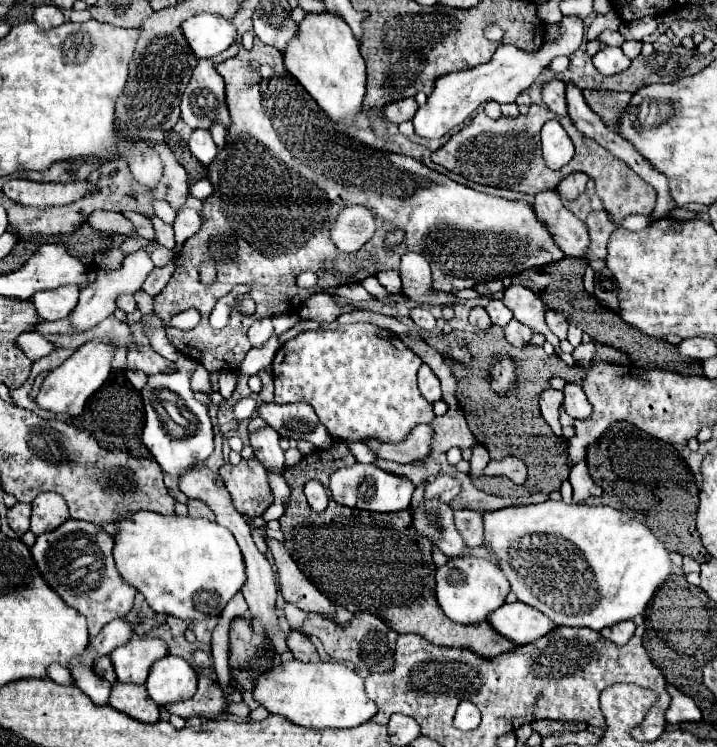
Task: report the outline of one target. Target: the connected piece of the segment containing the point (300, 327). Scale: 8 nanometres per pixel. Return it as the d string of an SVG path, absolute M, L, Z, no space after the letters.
M307 320L303 323L299 323L287 332L283 333L280 337L279 340L282 344L285 342L291 340L295 336L297 336L301 332L305 332L308 330L316 330L320 328L320 324L318 322L315 322L314 320Z

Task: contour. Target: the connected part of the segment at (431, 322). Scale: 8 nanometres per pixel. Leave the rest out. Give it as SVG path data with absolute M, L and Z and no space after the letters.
M417 306L417 308L411 310L409 316L411 316L411 320L413 320L419 328L423 328L423 330L433 330L433 328L435 328L435 318L433 318L433 314L429 312L429 308Z

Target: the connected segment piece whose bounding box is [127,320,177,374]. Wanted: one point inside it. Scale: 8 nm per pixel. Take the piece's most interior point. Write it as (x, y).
(141, 356)

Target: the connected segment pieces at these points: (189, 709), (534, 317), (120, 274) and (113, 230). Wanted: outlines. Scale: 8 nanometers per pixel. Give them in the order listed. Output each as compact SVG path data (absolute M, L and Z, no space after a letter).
M201 676L193 698L169 704L169 706L165 706L165 710L169 714L177 714L181 718L191 718L191 716L217 718L217 716L225 714L223 712L225 706L227 706L227 700L225 700L221 686L217 682L213 682L209 676Z
M511 284L509 288L505 288L503 304L515 314L515 320L529 326L533 332L543 334L546 340L553 345L555 354L559 356L559 352L561 352L560 341L545 324L545 308L547 306L537 294L533 294L525 286Z
M141 248L141 250L133 252L133 254L129 254L129 256L125 258L123 266L121 266L117 272L101 270L99 278L97 278L93 284L89 284L89 286L85 286L85 288L81 290L79 304L77 304L75 310L69 314L69 322L71 322L71 326L73 326L73 334L83 334L83 332L91 330L93 326L97 326L101 320L105 320L107 316L111 316L117 308L115 298L117 298L119 294L125 294L125 292L133 294L133 292L141 290L141 286L143 286L143 282L145 282L145 278L149 276L151 270L153 270L153 262L151 262L149 254L145 252L145 248Z
M95 210L93 214L89 214L87 224L93 230L99 232L109 232L109 234L137 234L133 224L119 212L107 212L107 210Z

